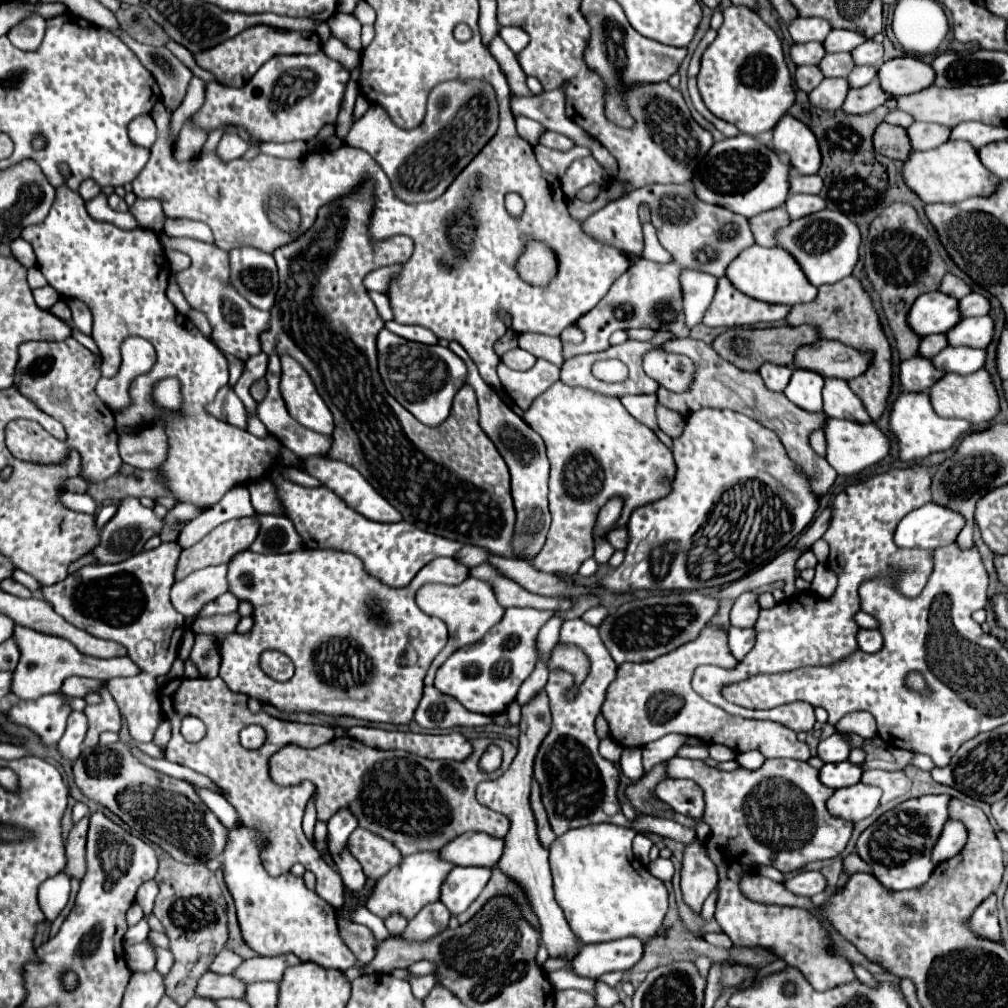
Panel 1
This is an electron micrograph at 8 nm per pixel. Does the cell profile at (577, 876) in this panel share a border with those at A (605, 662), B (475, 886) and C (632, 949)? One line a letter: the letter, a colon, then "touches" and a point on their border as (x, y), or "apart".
A: touches (598, 823)
B: apart
C: touches (614, 940)

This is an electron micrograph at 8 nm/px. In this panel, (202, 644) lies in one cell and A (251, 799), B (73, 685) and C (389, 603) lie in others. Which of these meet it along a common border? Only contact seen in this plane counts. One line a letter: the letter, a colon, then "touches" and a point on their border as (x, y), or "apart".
A: touches (208, 677)
B: apart
C: touches (219, 653)

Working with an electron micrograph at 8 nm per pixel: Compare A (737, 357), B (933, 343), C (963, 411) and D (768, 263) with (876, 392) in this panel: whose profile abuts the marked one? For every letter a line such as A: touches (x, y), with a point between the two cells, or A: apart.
A: touches (804, 324)
B: apart
C: apart
D: touches (807, 302)

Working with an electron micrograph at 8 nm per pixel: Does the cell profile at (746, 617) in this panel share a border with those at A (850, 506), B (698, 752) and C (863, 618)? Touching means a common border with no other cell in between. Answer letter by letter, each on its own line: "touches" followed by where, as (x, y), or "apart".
A: touches (757, 617)
B: apart
C: apart

